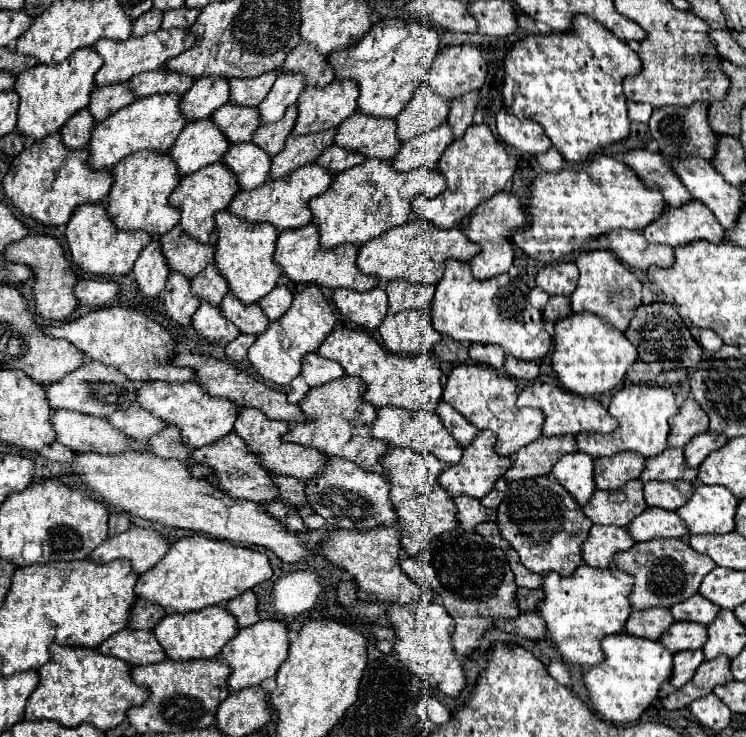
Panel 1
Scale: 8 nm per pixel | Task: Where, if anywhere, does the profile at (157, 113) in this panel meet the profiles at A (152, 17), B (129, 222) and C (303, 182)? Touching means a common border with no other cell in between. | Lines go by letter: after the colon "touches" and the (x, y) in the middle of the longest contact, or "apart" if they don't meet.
A: apart
B: touches (137, 152)
C: apart

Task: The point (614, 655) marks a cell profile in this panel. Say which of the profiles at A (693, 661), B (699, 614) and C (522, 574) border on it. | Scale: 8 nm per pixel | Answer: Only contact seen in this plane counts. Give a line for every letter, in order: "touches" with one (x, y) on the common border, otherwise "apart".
A: touches (672, 667)
B: apart
C: apart

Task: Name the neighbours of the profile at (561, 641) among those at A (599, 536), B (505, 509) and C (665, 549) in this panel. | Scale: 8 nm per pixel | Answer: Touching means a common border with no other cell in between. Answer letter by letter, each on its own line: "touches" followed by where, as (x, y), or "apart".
A: touches (597, 567)
B: touches (564, 575)
C: touches (633, 583)

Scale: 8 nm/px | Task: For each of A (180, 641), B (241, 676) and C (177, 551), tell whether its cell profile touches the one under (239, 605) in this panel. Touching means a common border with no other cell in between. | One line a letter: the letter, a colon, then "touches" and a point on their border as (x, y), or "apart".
A: touches (233, 615)
B: touches (250, 625)
C: touches (238, 595)

